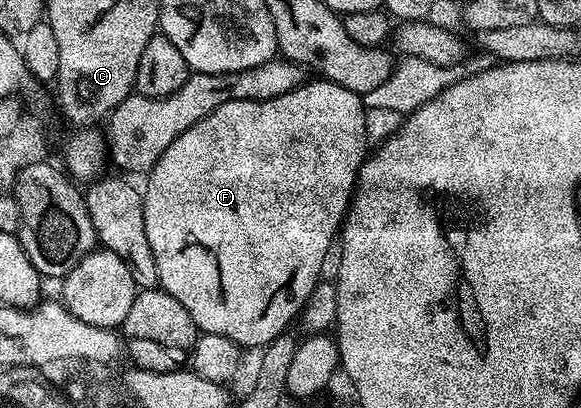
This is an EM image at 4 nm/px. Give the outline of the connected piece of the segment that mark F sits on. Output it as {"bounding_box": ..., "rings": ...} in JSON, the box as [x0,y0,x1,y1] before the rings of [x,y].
{"bounding_box":[142,79,369,347],"rings":[[[314,79],[301,83],[285,95],[268,101],[234,101],[217,107],[205,119],[193,123],[189,131],[181,131],[165,151],[161,159],[146,174],[147,189],[142,190],[143,210],[145,211],[145,235],[149,235],[149,247],[153,247],[153,259],[157,259],[158,288],[164,289],[193,319],[200,334],[212,333],[229,339],[234,345],[259,345],[266,347],[275,337],[284,336],[287,324],[302,314],[303,307],[311,298],[313,287],[321,280],[319,272],[323,269],[323,260],[327,252],[332,252],[333,242],[341,232],[343,218],[347,216],[347,207],[355,190],[355,181],[359,177],[359,168],[369,156],[367,149],[368,110],[358,93],[349,91],[337,83],[326,79]]]}

